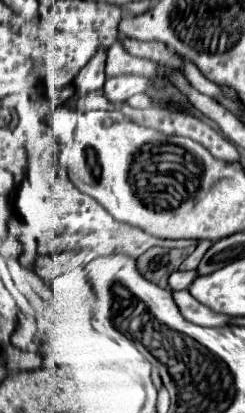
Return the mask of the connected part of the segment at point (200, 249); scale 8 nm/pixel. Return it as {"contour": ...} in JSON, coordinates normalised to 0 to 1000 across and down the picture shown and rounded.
{"contour":[[[816,584],[816,588],[808,588],[808,598],[800,598],[800,603],[792,603],[792,610],[751,630],[731,654],[767,656],[804,651],[849,598],[865,598],[865,588],[857,588],[857,584]]]}

